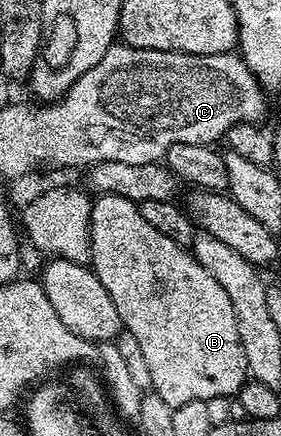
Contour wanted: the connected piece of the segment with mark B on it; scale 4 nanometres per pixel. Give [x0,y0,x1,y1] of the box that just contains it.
[89,192,249,410]

